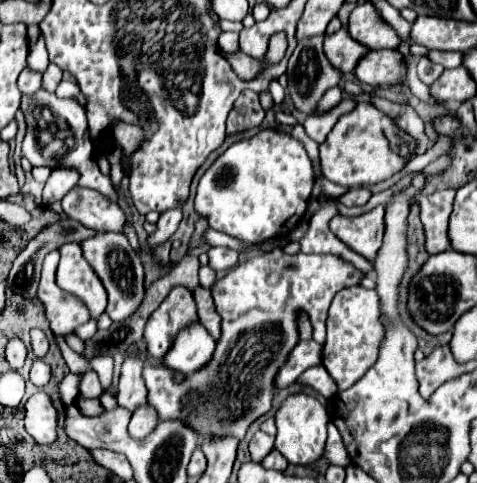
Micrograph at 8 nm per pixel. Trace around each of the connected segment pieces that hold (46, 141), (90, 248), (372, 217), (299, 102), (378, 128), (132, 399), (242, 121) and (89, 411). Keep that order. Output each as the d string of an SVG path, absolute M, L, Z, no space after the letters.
M38 89L34 95L22 97L20 109L24 111L26 123L28 123L28 133L22 143L22 155L32 165L44 165L50 169L58 169L58 167L76 169L80 173L80 179L78 179L80 187L96 189L96 191L104 193L106 197L112 197L112 201L118 201L118 195L112 189L110 177L104 175L96 163L94 145L88 139L86 111L78 101L58 99L54 93Z
M96 233L80 245L86 261L96 271L96 275L108 291L108 317L114 323L130 319L144 301L144 267L140 255L130 247L128 239L122 233Z
M378 205L372 211L358 215L358 217L344 217L336 215L330 221L332 233L346 243L352 251L366 257L370 263L374 263L376 253L382 245L384 237L384 207Z
M322 35L298 41L298 47L294 49L294 53L290 57L288 71L286 71L286 75L288 75L288 87L286 87L286 91L288 91L288 95L290 95L290 99L292 99L294 107L296 107L296 111L300 111L304 115L314 115L316 107L318 107L318 101L322 99L322 95L330 87L334 87L340 81L340 77L342 77L340 69L336 69L328 61L328 57L324 55L322 43L324 43Z
M358 103L354 111L338 119L326 141L320 145L322 175L346 189L382 183L404 169L406 159L400 157L402 143L408 145L410 153L416 151L416 139L396 127L388 115L378 111L372 103Z
M126 355L118 383L118 405L128 409L130 413L134 413L146 401L146 389L142 385L140 371L142 371L142 361L130 359Z
M244 91L240 93L240 97L236 99L230 115L228 115L228 133L236 133L236 131L244 131L250 127L260 125L264 119L264 109L258 101L258 95L254 91Z
M78 397L76 405L84 415L102 415L104 413L104 407L100 405L100 399L82 399L82 397Z

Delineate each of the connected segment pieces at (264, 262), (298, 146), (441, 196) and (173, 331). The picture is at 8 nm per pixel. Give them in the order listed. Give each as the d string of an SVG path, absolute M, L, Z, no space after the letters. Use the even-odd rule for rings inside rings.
M280 249L256 255L248 259L246 263L234 267L232 271L226 273L222 281L218 281L212 287L212 297L216 303L216 311L222 317L222 337L216 345L216 353L212 361L198 373L188 375L188 381L184 383L174 383L172 373L166 369L156 369L152 365L146 365L142 371L144 385L148 389L148 403L156 409L160 419L172 419L172 417L184 417L188 425L192 425L200 437L204 433L232 433L234 437L242 439L248 425L264 415L270 405L272 405L272 395L274 395L274 377L280 369L280 365L286 361L288 353L292 347L298 343L298 311L306 311L314 329L314 339L318 343L324 343L326 337L326 317L328 317L328 307L332 303L332 297L346 287L360 285L364 279L364 273L356 269L352 263L344 261L338 255L306 255L306 253L296 253L296 255L286 255ZM270 273L280 273L280 281L276 285L270 285L266 279Z
M270 127L258 131L250 139L236 141L214 161L214 165L202 175L198 183L194 209L200 217L206 217L210 227L214 227L216 231L234 235L242 243L260 243L264 239L287 237L290 234L291 231L288 230L298 225L306 211L306 199L312 191L312 185L312 163L306 155L304 145L280 127Z
M446 189L432 195L420 195L420 221L424 225L424 249L426 253L442 253L448 249L448 215L452 211L456 191Z
M174 287L150 315L144 329L144 345L152 357L164 357L176 335L198 321L196 301L186 287Z

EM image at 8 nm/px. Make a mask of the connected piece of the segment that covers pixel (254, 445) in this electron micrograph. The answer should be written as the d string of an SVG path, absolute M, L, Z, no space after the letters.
M256 431L252 441L250 441L250 455L252 455L252 461L254 463L260 463L268 451L274 449L274 437L264 433L264 431Z

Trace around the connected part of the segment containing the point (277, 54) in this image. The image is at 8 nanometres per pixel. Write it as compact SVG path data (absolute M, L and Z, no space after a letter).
M278 33L270 39L270 47L268 47L268 55L266 55L266 61L270 63L276 63L284 57L284 51L286 51L286 35L284 33Z

